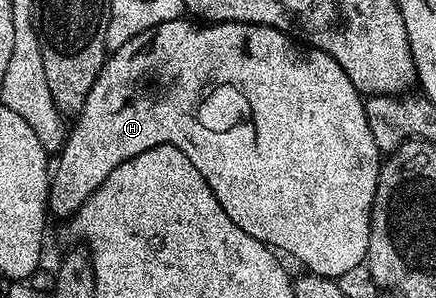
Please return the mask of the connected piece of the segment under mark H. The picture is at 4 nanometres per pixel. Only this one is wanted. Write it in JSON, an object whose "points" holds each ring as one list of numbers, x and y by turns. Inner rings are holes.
{"points":[[181,17,165,24,157,24,141,32,141,36,133,36,133,40,129,40,129,44,125,44,120,50,108,53,97,80,93,80,93,88,89,88,89,96,81,112,74,117,75,127,66,131,63,149,58,151,56,157,59,159,56,162,54,159,47,188,48,211,54,217,56,214,64,220,70,219,105,181,109,172,113,172,113,168,117,168,125,160,133,160,133,156,149,152,149,148,172,146,189,156,189,164,193,164,193,168,201,172,205,184,209,184,213,196,217,196,217,204,225,208,225,216,229,216,229,220,233,220,233,224,237,224,241,232,249,232,253,240,261,240,272,250,284,255,292,254,303,268,317,276,343,280,350,270,355,270,358,266,360,269,369,248,371,205,377,192,381,165,381,151,377,148,373,132,369,130,369,120,365,116,364,95,359,93,353,80,345,76,345,68,341,68,341,64,337,64,333,56,314,48,304,48,290,34,283,34,272,26,255,26,252,22,200,24,195,20,187,21,186,17]]}

